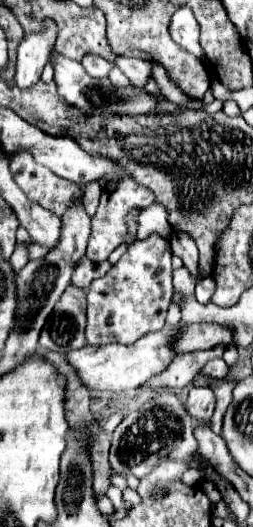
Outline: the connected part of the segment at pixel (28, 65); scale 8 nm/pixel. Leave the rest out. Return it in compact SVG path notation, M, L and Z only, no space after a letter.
M51 18L43 20L43 30L25 34L17 46L17 74L19 88L31 88L39 82L43 66L49 62L57 38L57 24Z

